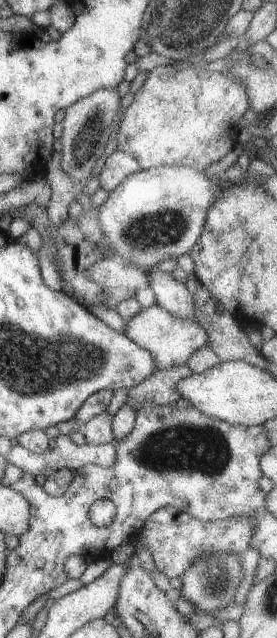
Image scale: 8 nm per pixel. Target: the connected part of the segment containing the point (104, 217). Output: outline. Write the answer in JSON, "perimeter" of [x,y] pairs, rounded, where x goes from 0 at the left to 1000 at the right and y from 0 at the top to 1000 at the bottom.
{"perimeter":[[[592,259],[520,265],[458,276],[404,301],[383,315],[343,326],[365,364],[386,367],[386,386],[412,398],[448,403],[498,420],[552,423],[578,409],[650,404],[700,386],[722,373],[751,328],[809,298],[827,296],[863,281],[798,287],[787,279],[755,279],[733,270],[679,262]]]}

